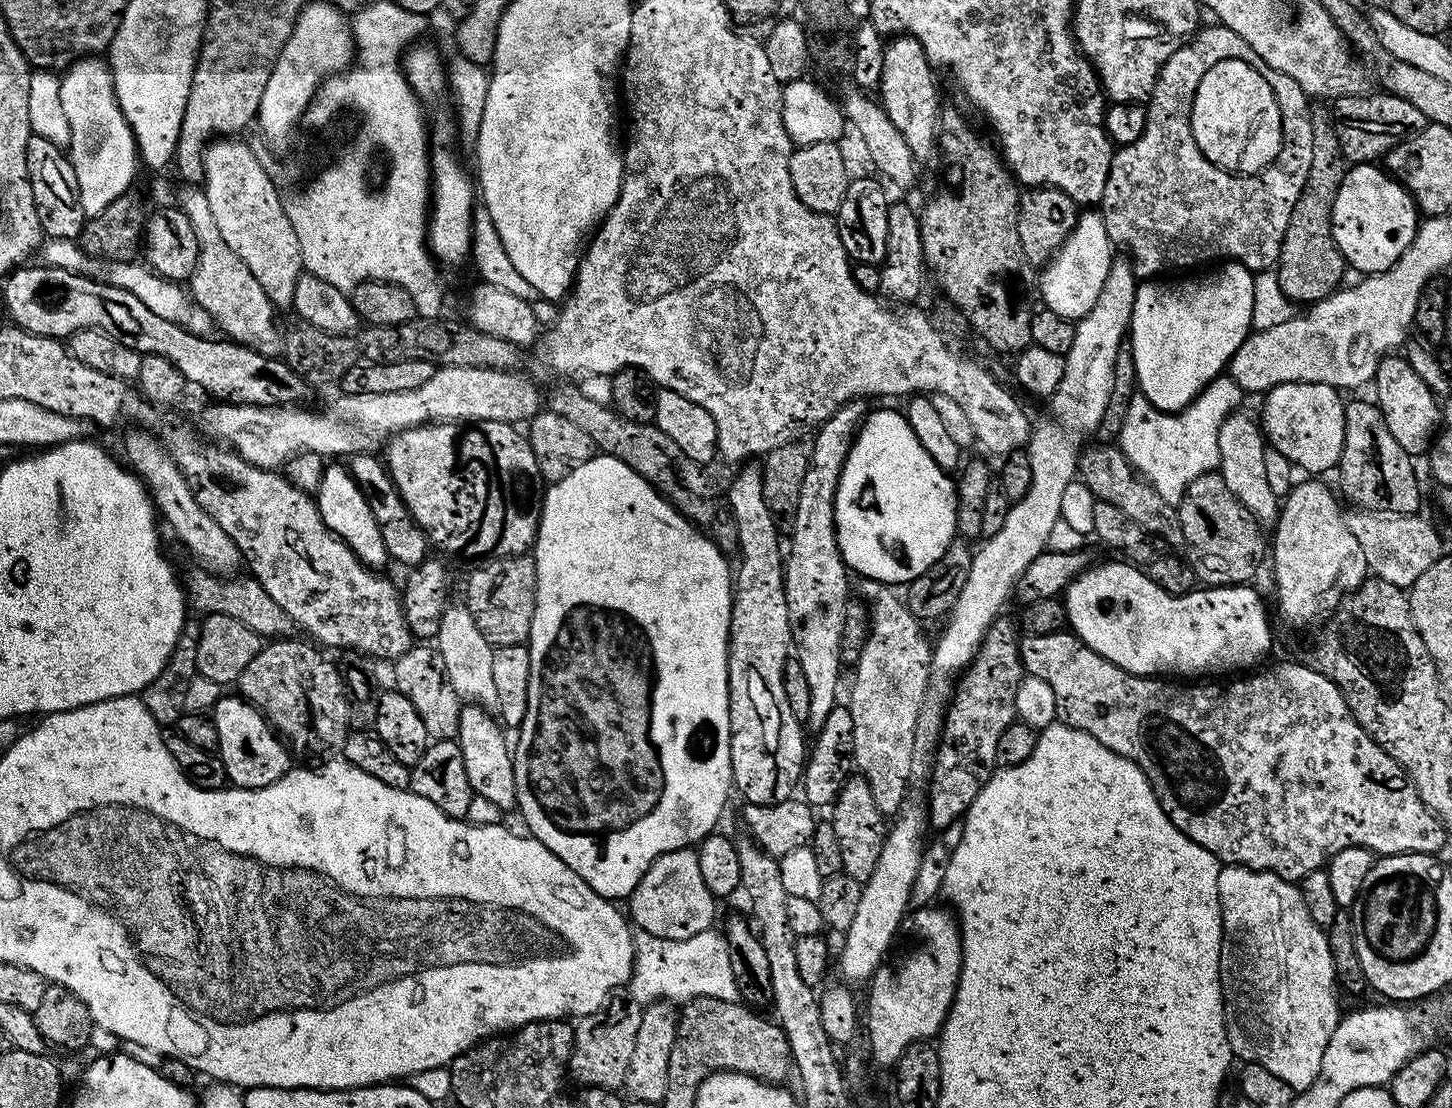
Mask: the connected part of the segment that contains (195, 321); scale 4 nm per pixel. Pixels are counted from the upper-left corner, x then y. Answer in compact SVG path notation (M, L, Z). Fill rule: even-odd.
M45 239L42 245L43 263L53 268L61 268L67 272L79 272L81 276L89 276L92 280L101 280L104 284L118 286L122 290L130 290L134 298L141 300L149 310L154 310L158 318L166 318L166 322L174 322L182 326L190 334L195 336L211 337L214 332L214 323L210 314L202 306L198 306L187 291L184 292L179 283L167 280L165 276L159 276L152 271L147 263L139 262L132 258L101 258L90 256L79 243L74 240Z

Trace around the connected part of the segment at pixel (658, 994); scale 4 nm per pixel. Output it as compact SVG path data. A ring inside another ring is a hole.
M636 928L632 933L635 948L635 966L628 983L628 994L641 1006L659 1000L680 1004L700 996L734 1001L741 997L737 980L730 965L728 941L714 928L702 931L688 939L658 938Z

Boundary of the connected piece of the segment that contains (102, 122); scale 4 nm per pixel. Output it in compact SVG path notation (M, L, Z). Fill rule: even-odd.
M85 58L83 60L78 60L78 61L76 61L75 64L72 65L71 68L67 69L67 71L65 71L63 73L63 75L60 76L60 96L62 97L62 110L65 111L65 113L66 113L66 120L68 122L68 129L70 130L70 138L68 139L68 147L66 149L66 152L67 152L67 155L71 159L72 165L74 166L74 174L76 175L76 181L78 182L78 191L80 191L80 201L82 202L82 210L84 211L85 217L95 216L97 212L101 212L102 210L106 210L106 206L110 206L110 202L112 201L112 196L108 195L108 194L116 194L116 193L119 193L121 191L122 185L120 185L119 182L116 181L116 180L124 180L128 176L128 160L127 160L128 148L129 148L129 152L130 152L130 133L128 131L128 123L126 122L126 118L122 114L122 110L118 106L118 102L116 101L116 95L114 94L114 86L112 85L112 69L111 69L111 67L109 67L109 65L107 63L105 63L105 61L104 61L104 64L103 64L103 62L100 61L100 60L103 60L103 59L100 59L100 58ZM95 160L109 160L109 162L112 163L112 164L92 164L92 163L95 162ZM96 191L100 191L100 192L108 191L108 194L106 194L105 196L100 196L100 197L97 198L97 200L95 200L95 198L92 197L91 194L88 193L88 192L96 192Z

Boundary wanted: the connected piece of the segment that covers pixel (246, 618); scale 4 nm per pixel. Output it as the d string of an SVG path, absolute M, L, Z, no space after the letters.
M202 571L206 572L194 573L192 581L187 581L186 584L191 607L193 604L200 614L221 612L230 618L238 618L238 622L254 630L261 638L284 638L291 633L288 632L294 628L291 617L276 605L274 598L270 598L270 594L251 575L236 574L231 578L221 578L211 571Z

